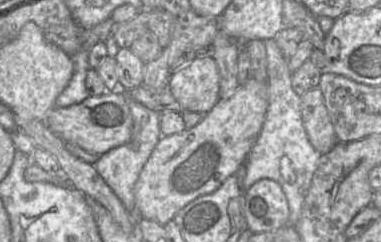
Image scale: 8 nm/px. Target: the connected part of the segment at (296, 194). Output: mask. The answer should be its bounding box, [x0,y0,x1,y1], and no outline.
[242,38,320,224]

